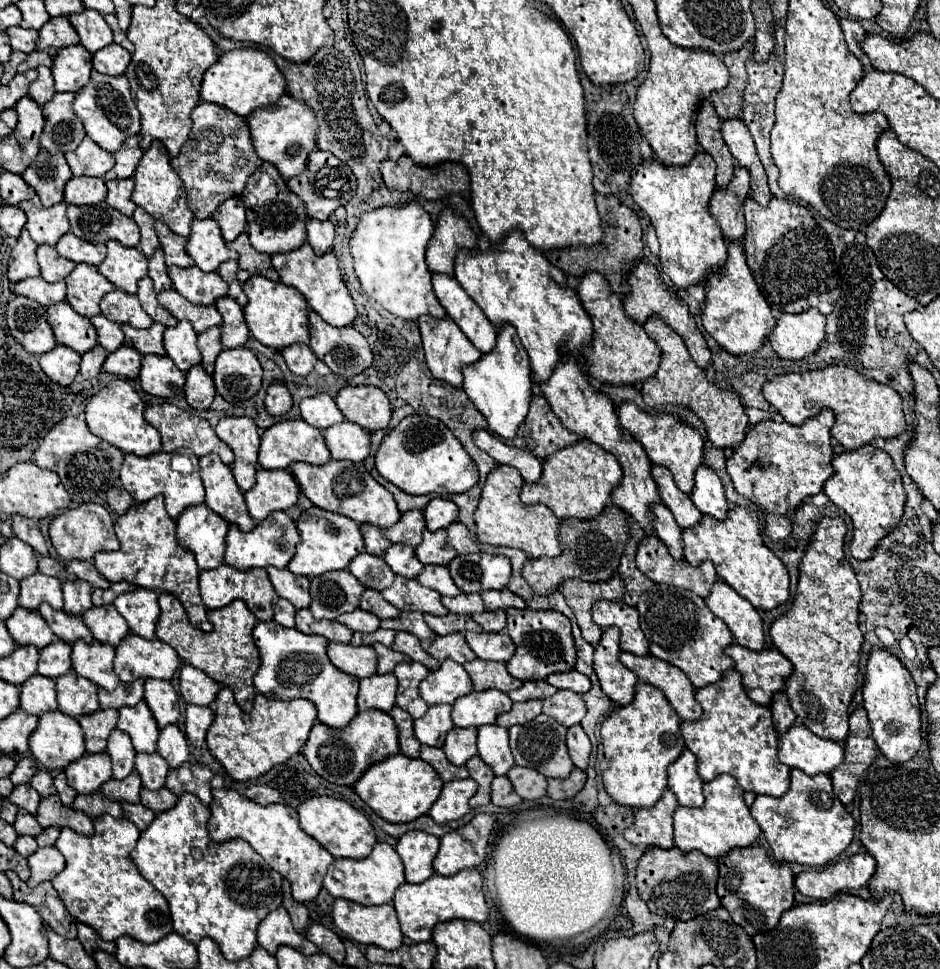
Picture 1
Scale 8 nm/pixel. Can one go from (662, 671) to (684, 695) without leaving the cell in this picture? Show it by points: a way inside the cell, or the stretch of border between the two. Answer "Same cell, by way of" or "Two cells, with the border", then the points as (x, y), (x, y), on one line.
Same cell, by way of (668, 684)

